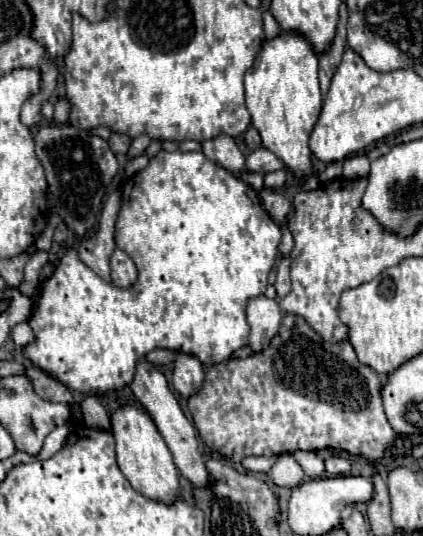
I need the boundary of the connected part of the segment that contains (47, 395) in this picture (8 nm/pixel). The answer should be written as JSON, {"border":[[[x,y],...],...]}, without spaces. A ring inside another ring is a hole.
{"border":[[[26,364],[26,376],[30,378],[32,386],[34,386],[34,392],[44,398],[44,400],[50,400],[50,402],[64,402],[64,404],[74,404],[74,398],[70,394],[70,390],[56,382],[52,376],[48,376],[46,372],[42,372],[40,368],[32,366],[32,364]]]}

